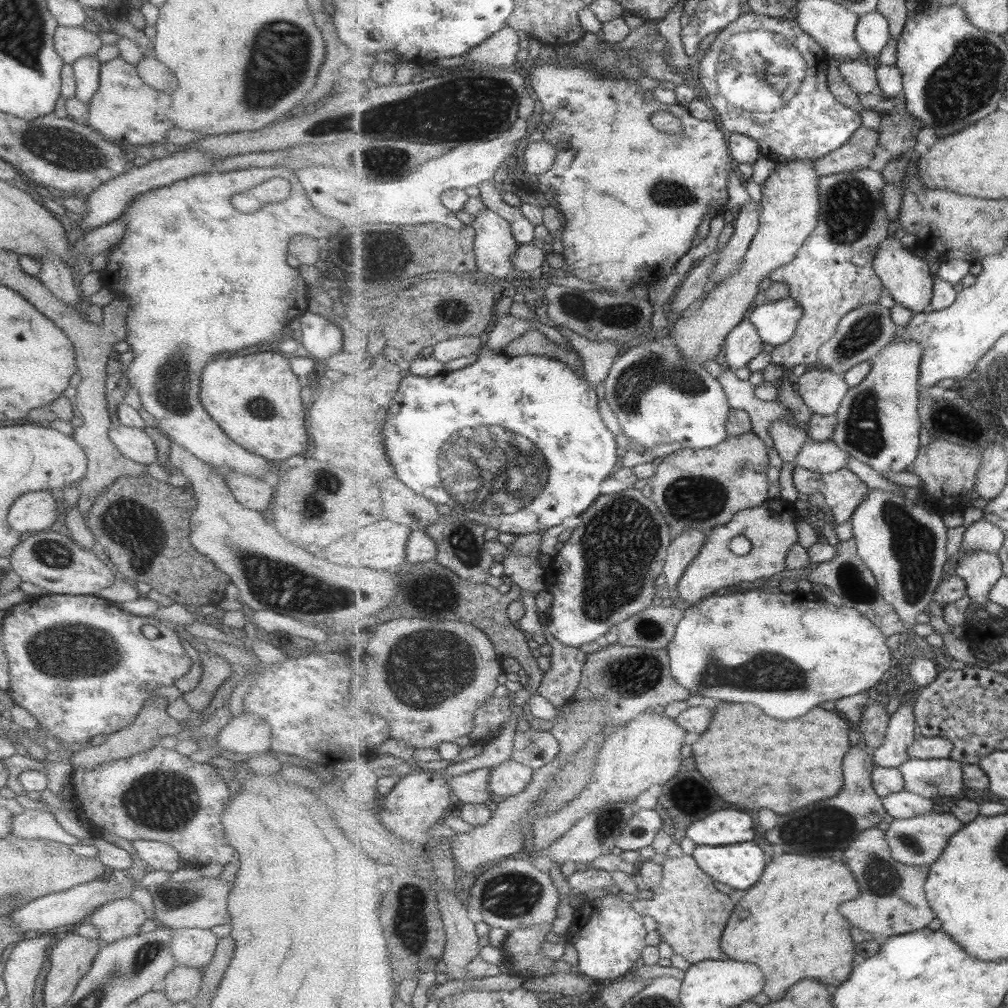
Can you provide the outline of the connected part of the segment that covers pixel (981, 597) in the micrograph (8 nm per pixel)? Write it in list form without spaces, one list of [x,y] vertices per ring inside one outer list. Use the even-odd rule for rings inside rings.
[[[990,552],[966,553],[956,569],[968,585],[968,595],[975,604],[988,604],[996,584],[1005,576],[1005,565],[999,554]]]

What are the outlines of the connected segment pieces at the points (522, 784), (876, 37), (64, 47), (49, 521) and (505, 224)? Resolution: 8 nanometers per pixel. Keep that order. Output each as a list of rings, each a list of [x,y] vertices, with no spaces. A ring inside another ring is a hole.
[[[508,761],[492,769],[491,790],[493,794],[514,797],[529,788],[535,769],[518,761]]]
[[[880,11],[865,14],[859,22],[857,37],[866,55],[879,56],[893,38],[890,21]]]
[[[58,26],[54,33],[54,46],[62,60],[72,65],[82,56],[95,56],[102,48],[102,40],[98,33],[88,31],[83,26]]]
[[[48,490],[18,496],[7,513],[8,524],[19,533],[48,531],[57,518],[58,506]]]
[[[488,209],[469,224],[477,230],[476,252],[479,268],[498,279],[508,279],[514,268],[514,254],[522,244],[514,236],[512,224],[491,209]]]

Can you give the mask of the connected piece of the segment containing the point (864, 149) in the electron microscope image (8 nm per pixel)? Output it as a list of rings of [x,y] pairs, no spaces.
[[[862,125],[848,144],[818,159],[816,170],[823,177],[868,168],[876,158],[876,150],[881,146],[880,142],[881,135],[877,129]]]

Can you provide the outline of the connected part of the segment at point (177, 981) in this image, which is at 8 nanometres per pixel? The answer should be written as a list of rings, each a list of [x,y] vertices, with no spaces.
[[[177,964],[166,975],[161,988],[172,1002],[194,1001],[203,983],[202,969]]]

